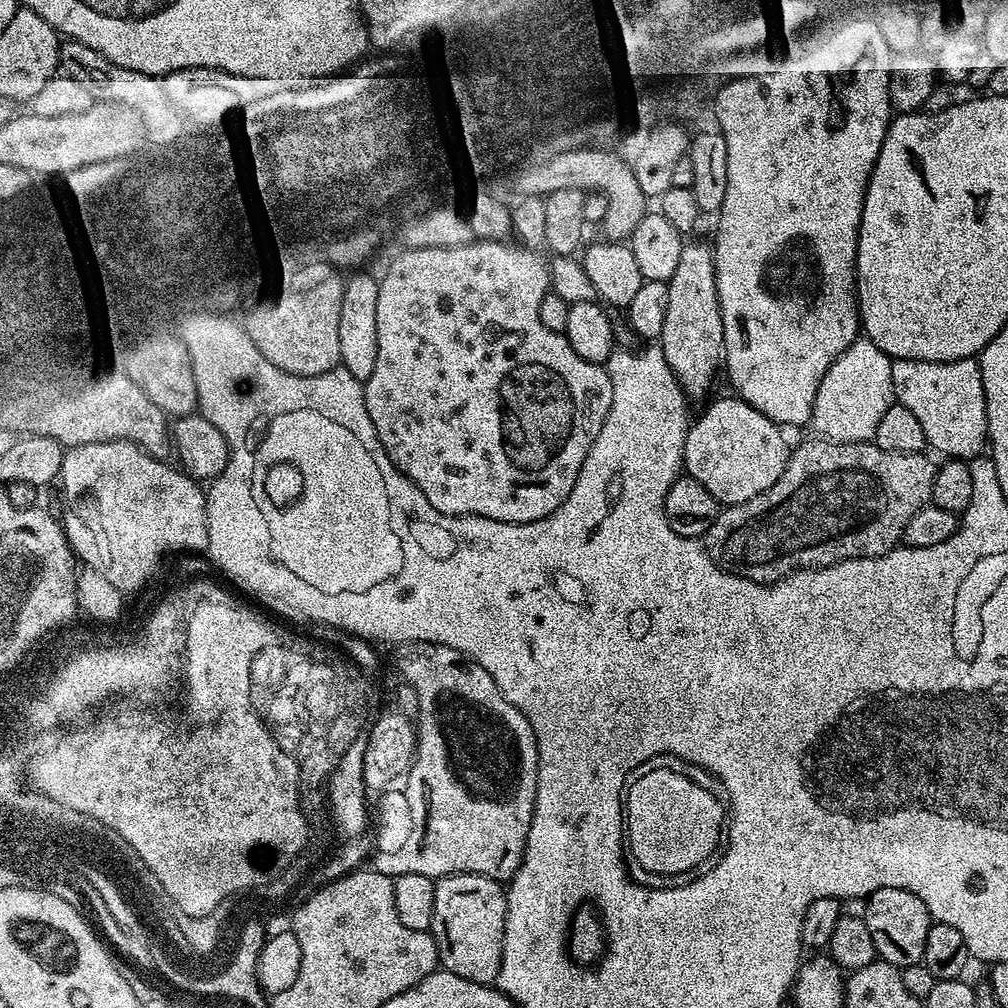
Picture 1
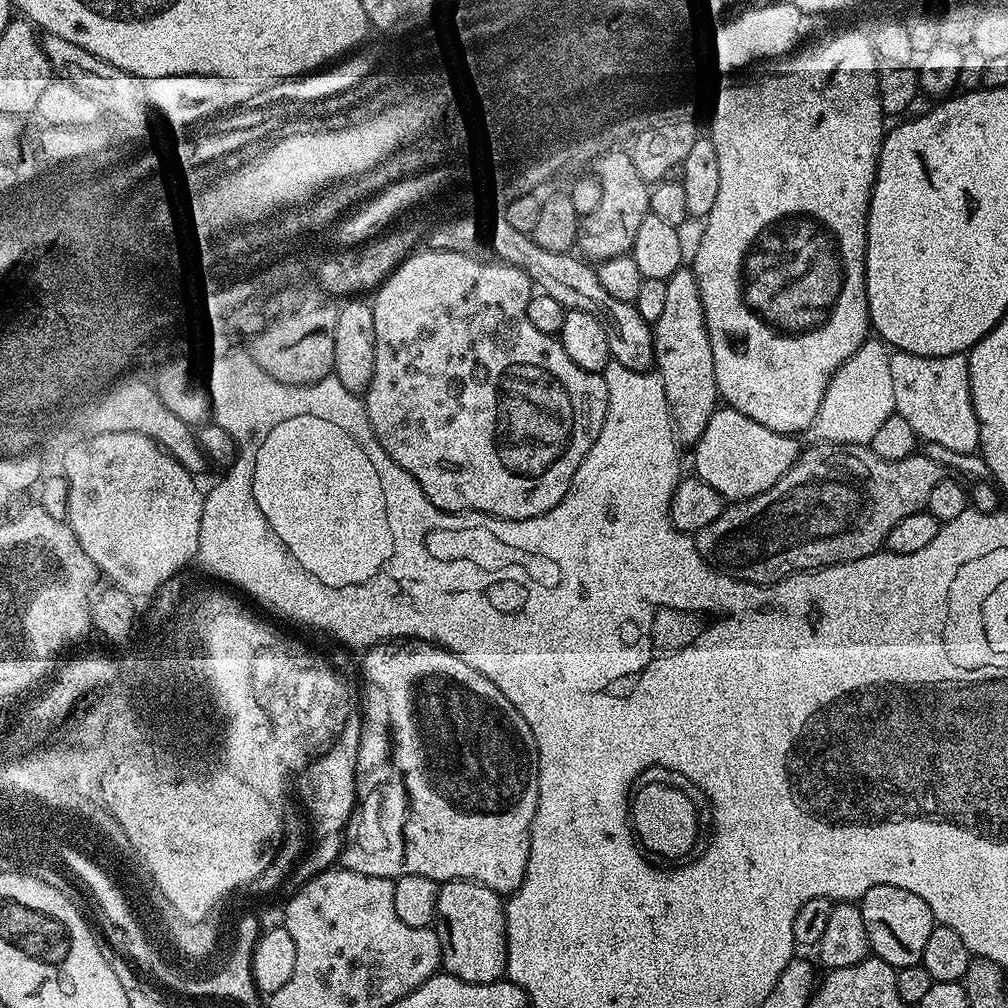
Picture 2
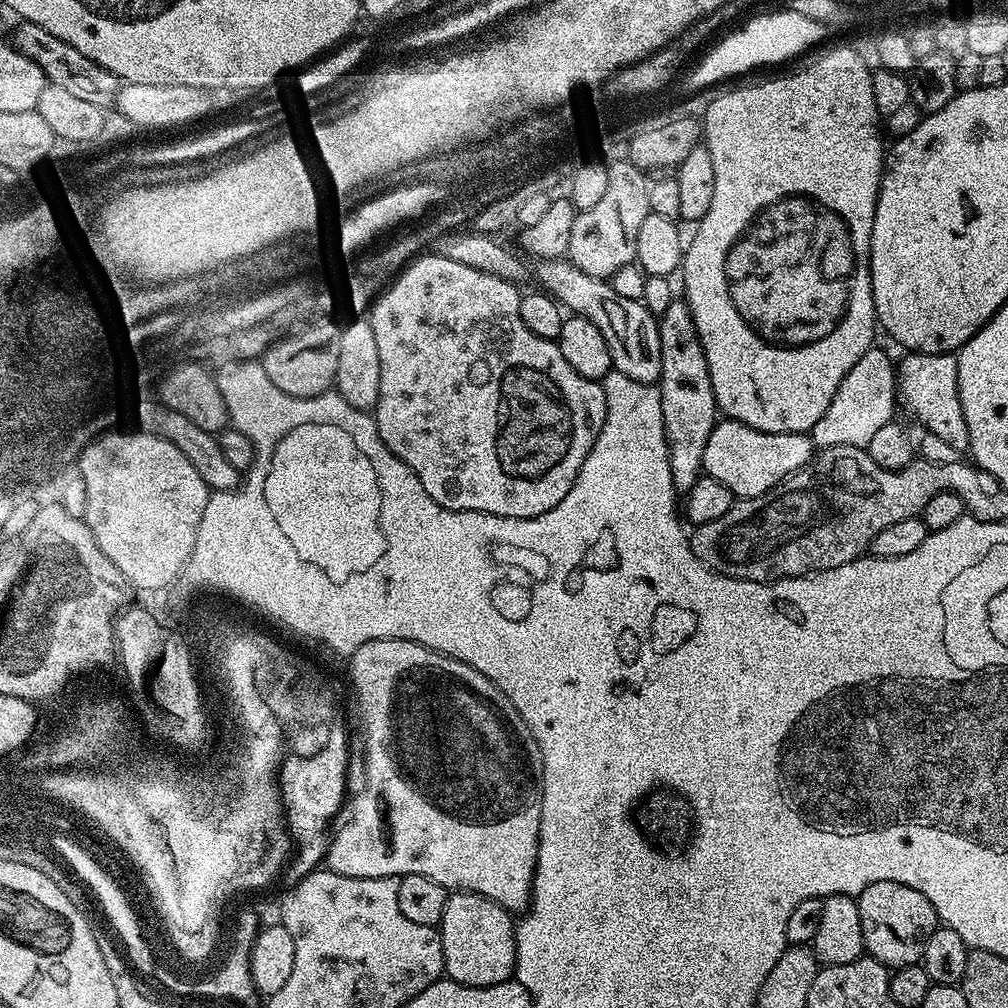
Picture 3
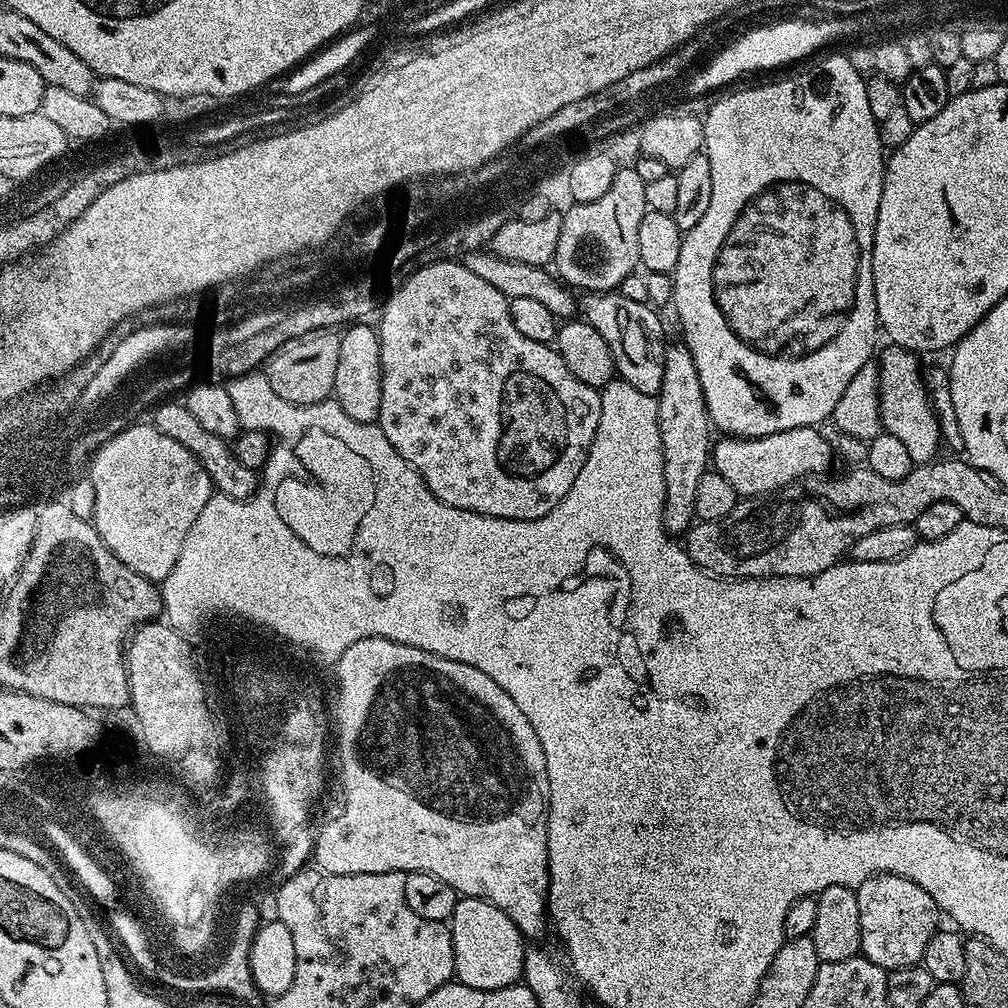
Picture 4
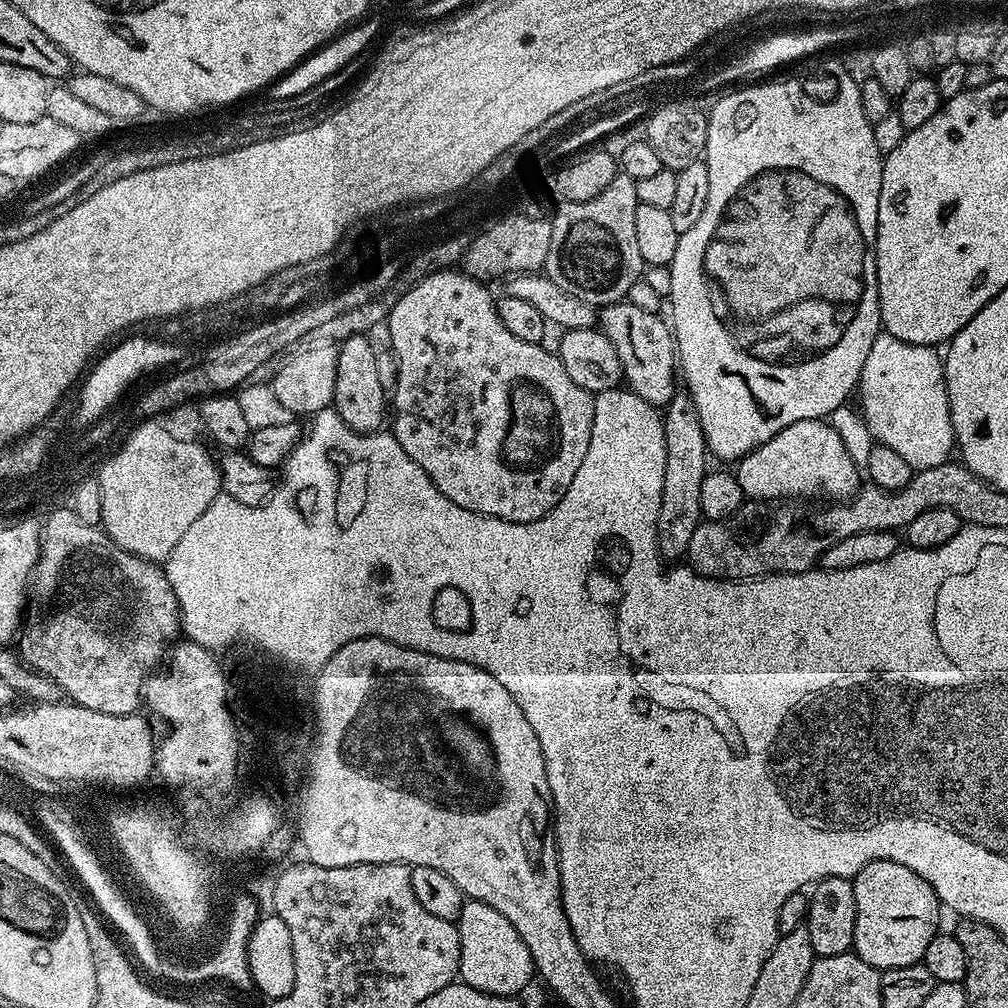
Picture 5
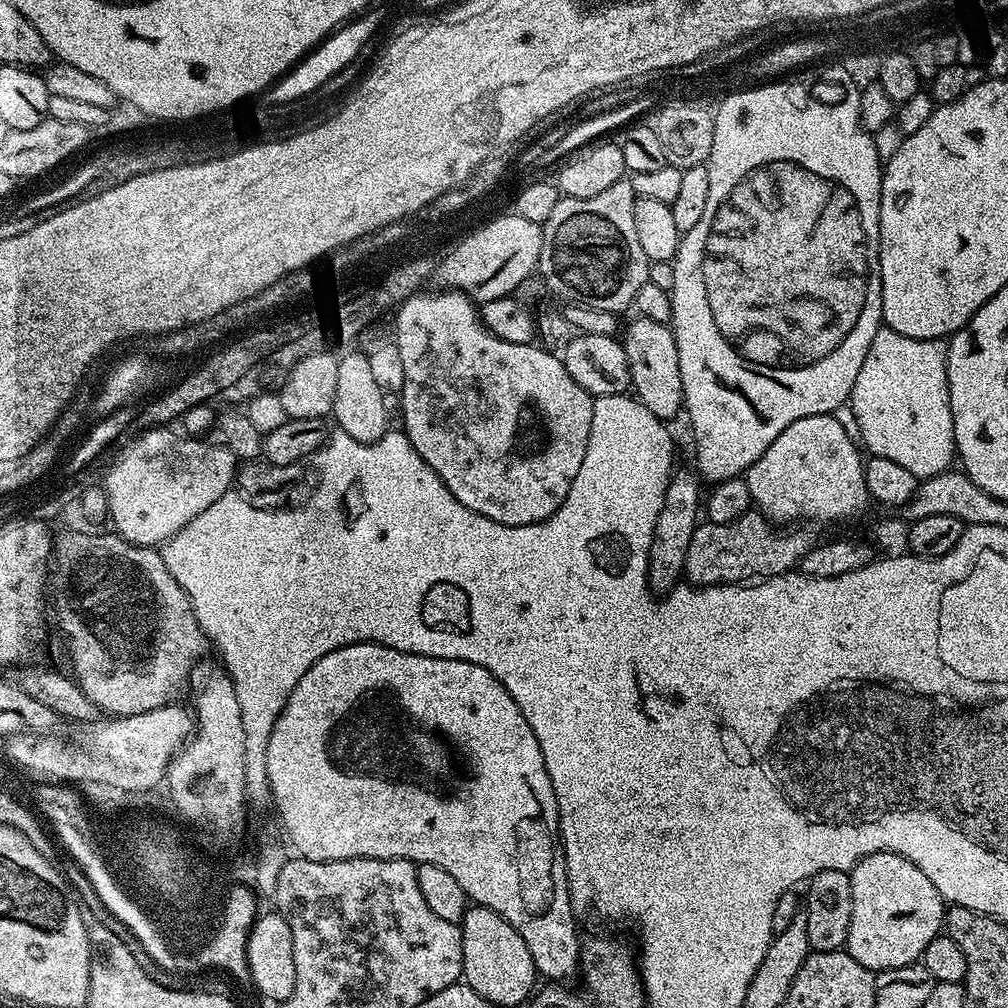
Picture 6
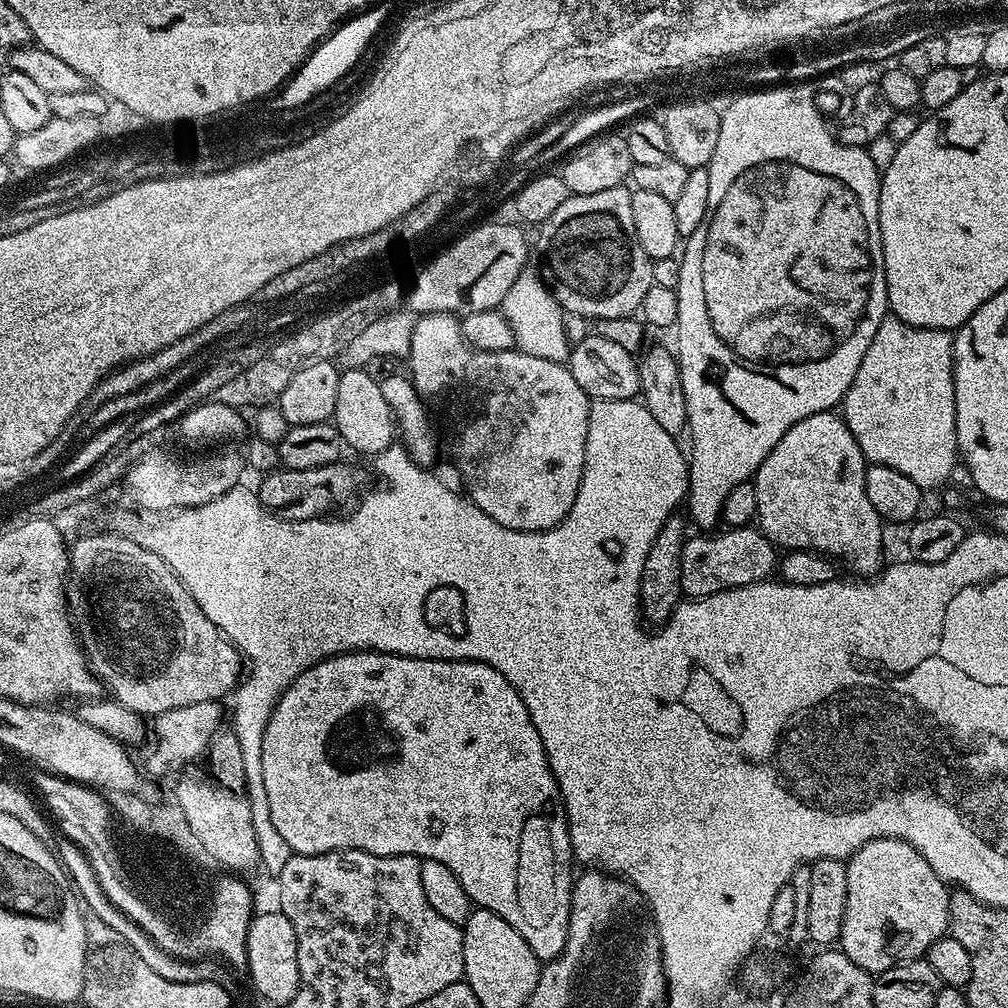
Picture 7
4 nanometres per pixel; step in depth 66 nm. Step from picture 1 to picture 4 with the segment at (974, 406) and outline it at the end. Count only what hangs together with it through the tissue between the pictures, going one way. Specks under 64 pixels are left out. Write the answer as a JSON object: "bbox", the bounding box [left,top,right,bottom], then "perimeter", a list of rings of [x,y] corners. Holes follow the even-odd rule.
{"bbox":[878,346,961,465],"perimeter":[[[888,346],[878,356],[880,370],[880,423],[883,431],[894,434],[906,446],[906,454],[910,454],[913,465],[926,464],[937,459],[940,448],[940,430],[947,444],[961,449],[961,430],[958,429],[957,415],[950,400],[950,388],[947,371],[934,368],[928,376],[928,388],[924,385],[924,376],[920,373],[921,357],[904,348]],[[928,392],[932,404],[928,401]],[[937,416],[937,417],[936,417]]]}

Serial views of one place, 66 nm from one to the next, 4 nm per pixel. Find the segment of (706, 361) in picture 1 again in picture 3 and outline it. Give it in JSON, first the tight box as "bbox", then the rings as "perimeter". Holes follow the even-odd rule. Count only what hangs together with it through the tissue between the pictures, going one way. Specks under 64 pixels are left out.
{"bbox":[658,298,718,494],"perimeter":[[[673,298],[666,306],[663,316],[659,317],[660,337],[662,338],[662,374],[658,381],[662,398],[662,418],[664,433],[668,439],[670,474],[674,478],[677,493],[687,494],[690,486],[701,476],[706,454],[706,442],[718,423],[718,409],[714,398],[714,386],[710,382],[710,370],[706,366],[706,354],[700,345],[700,335],[696,333],[694,318],[683,299]]]}

